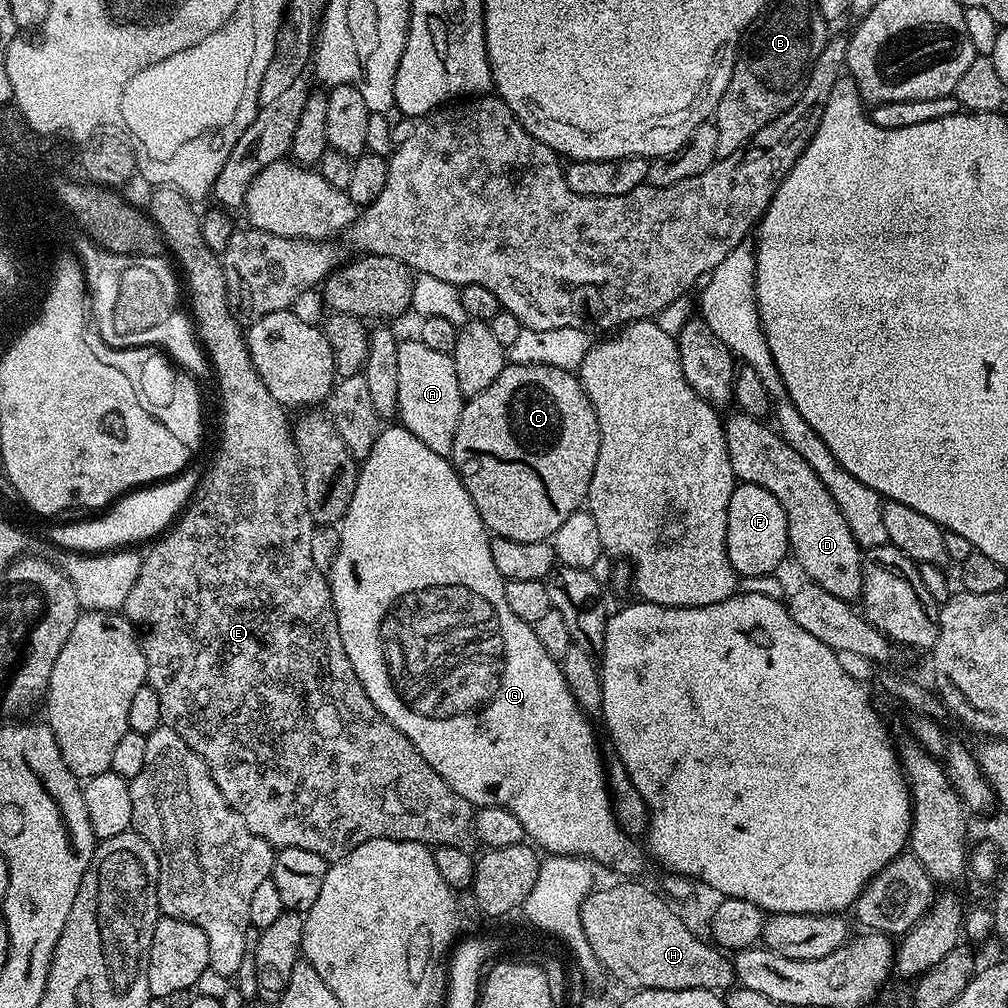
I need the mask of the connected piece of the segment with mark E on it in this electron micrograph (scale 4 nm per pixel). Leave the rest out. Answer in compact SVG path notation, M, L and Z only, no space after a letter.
M156 186L151 191L152 201L149 202L148 208L146 207L146 212L154 221L156 231L162 237L166 248L172 251L170 256L182 273L182 284L186 289L187 299L188 296L192 299L190 316L195 323L199 342L206 353L207 363L211 371L212 368L216 371L216 384L220 387L221 412L220 453L217 454L216 461L213 464L211 461L207 465L190 503L183 509L179 519L151 545L153 548L148 553L143 553L140 573L134 586L130 586L130 594L126 594L126 602L122 609L123 615L138 629L148 667L146 683L152 687L154 694L158 694L158 702L162 702L162 721L167 727L175 730L178 738L182 738L182 742L186 742L186 746L190 746L190 750L194 750L194 754L198 754L202 762L206 762L210 778L214 778L218 790L222 790L222 798L226 798L228 805L240 815L242 822L246 822L250 831L258 834L258 838L272 845L273 849L310 850L329 862L340 860L346 854L350 854L350 850L362 846L362 842L370 842L374 838L405 840L429 846L445 844L471 849L474 844L473 804L462 798L462 794L455 792L436 773L434 766L430 766L430 762L426 762L426 758L418 754L410 738L406 738L406 734L398 731L378 711L374 702L370 702L362 682L358 682L358 674L354 674L354 666L350 666L350 658L346 658L332 601L332 586L329 577L325 573L323 576L316 569L316 556L312 553L314 521L310 510L306 510L300 459L296 453L296 444L292 440L290 416L284 405L276 401L274 394L266 390L258 370L254 370L248 353L245 329L242 324L240 328L241 321L234 315L233 307L228 303L221 257L206 244L206 238L202 234L201 213L196 213L197 205L176 188Z

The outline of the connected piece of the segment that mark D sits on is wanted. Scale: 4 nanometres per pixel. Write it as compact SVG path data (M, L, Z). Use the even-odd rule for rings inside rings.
M740 410L734 411L732 417L723 421L726 450L730 454L730 466L734 470L737 481L754 486L762 486L778 498L778 502L788 515L788 543L791 555L796 556L800 568L805 572L811 583L822 586L830 594L840 600L856 602L861 599L860 591L864 585L864 562L860 543L854 538L850 526L846 526L846 518L842 518L842 510L838 510L838 502L830 498L830 490L822 486L818 474L810 470L810 462L794 450L794 446L787 444L775 427L764 425L763 419L755 416L746 416Z

